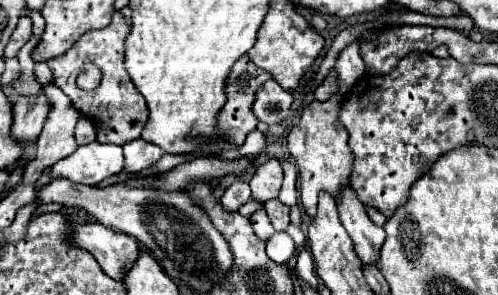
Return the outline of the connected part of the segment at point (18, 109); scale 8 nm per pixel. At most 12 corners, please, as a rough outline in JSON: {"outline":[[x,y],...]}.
{"outline":[[20,96],[14,106],[14,136],[28,144],[40,136],[52,104]]}

